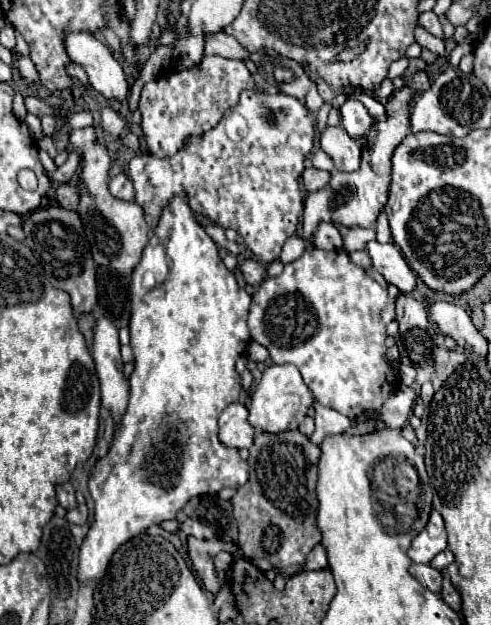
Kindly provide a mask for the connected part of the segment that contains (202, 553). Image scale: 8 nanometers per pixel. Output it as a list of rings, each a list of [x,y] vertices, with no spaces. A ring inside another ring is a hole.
[[[189,538],[187,540],[187,546],[189,546],[189,558],[191,558],[191,564],[195,566],[197,570],[197,576],[203,580],[203,586],[207,592],[211,594],[217,594],[219,588],[221,588],[221,582],[219,582],[219,576],[217,576],[217,570],[215,570],[215,556],[225,548],[227,552],[233,552],[235,546],[223,542],[223,540],[200,540],[197,538]]]

